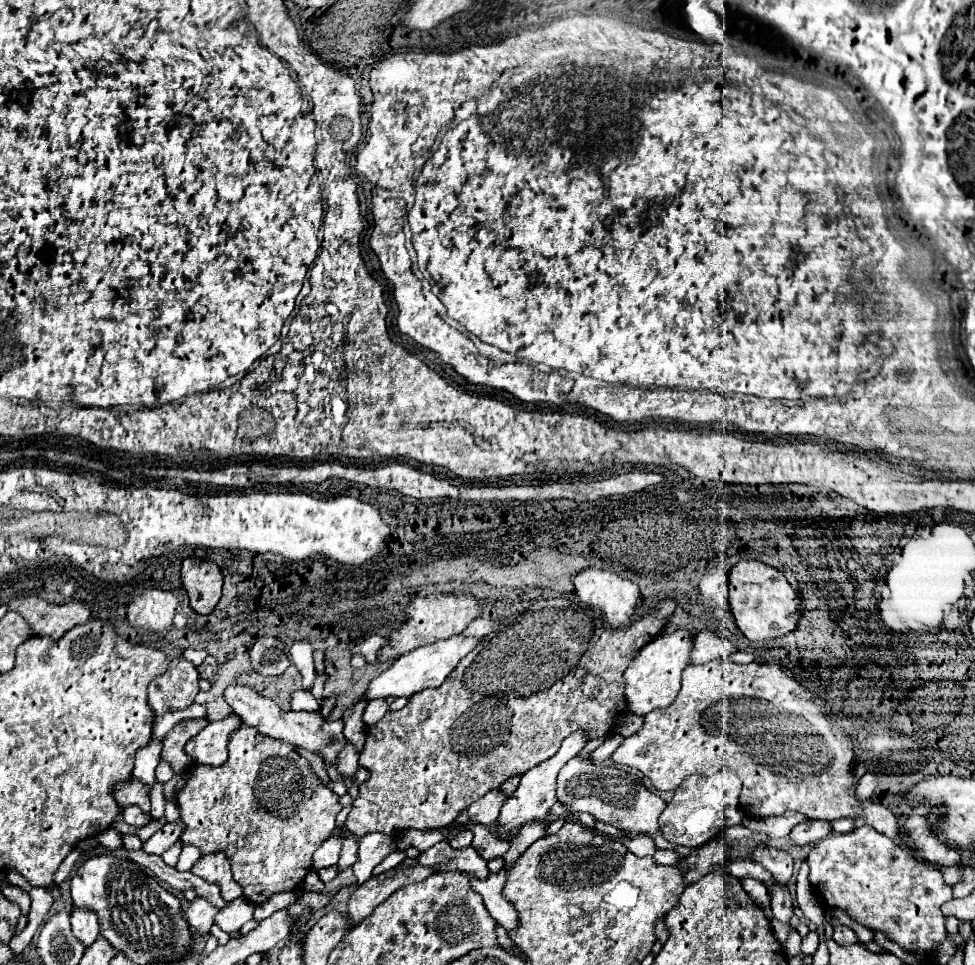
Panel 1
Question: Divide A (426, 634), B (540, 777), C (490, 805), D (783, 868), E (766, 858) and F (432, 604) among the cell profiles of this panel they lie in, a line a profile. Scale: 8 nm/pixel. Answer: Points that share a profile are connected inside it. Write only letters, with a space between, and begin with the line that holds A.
A F
B
C
D E

